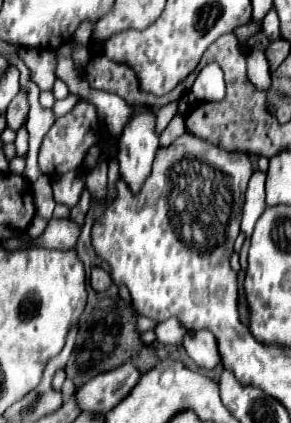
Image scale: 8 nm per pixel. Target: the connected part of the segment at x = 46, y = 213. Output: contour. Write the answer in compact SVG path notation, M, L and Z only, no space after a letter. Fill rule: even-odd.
M41 175L31 187L33 187L35 205L37 205L37 215L41 219L49 221L53 215L53 207L55 207L55 199L53 199L53 191L51 191L51 179L47 175Z

